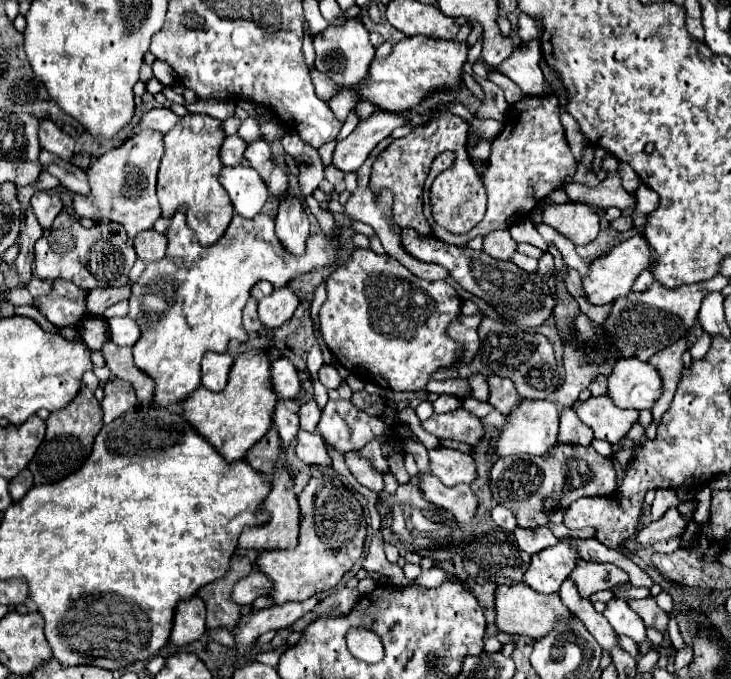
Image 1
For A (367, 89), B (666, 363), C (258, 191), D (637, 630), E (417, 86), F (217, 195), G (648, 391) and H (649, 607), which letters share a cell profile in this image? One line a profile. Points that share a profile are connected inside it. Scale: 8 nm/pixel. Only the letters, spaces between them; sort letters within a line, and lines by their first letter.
A E
B
C
D
F
G
H

